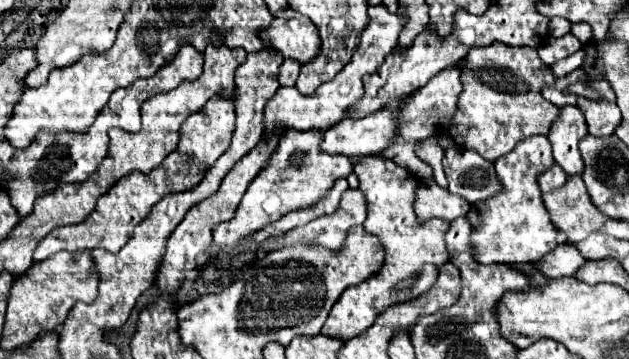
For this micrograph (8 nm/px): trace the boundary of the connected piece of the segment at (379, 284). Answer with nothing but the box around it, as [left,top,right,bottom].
[321,156,449,342]

